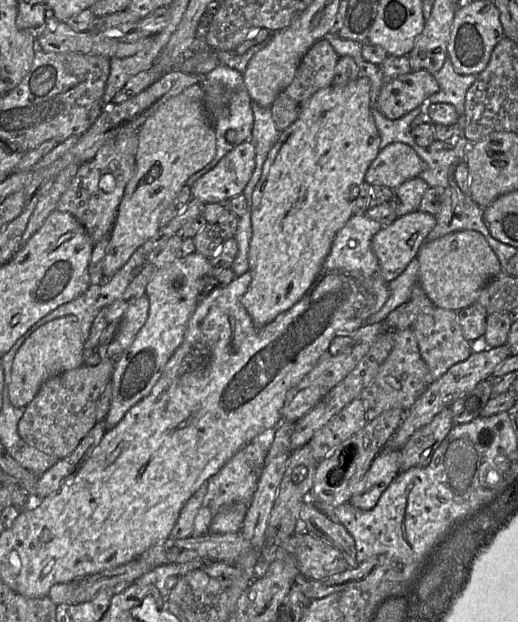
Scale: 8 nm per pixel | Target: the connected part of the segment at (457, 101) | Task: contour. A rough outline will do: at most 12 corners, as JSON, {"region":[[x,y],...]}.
{"region":[[449,57],[433,75],[439,91],[426,104],[452,104],[464,115],[475,74],[460,75]]}

